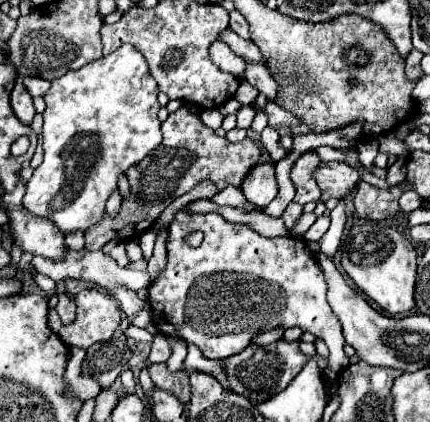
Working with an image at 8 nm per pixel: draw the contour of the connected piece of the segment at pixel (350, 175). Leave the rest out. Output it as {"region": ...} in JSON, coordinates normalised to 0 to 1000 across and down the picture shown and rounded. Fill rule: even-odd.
{"region":[[[763,384],[735,403],[735,431],[749,450],[753,479],[823,455],[833,427],[837,427],[833,403],[809,393],[805,384]]]}

